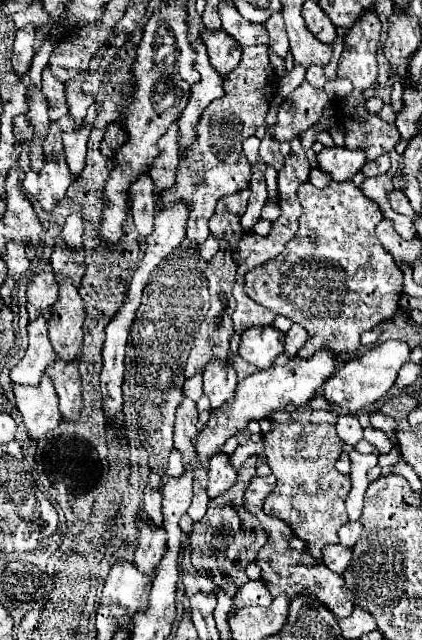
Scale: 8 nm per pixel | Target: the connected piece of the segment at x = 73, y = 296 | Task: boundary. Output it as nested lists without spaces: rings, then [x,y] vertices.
[[[63,280],[59,284],[59,300],[53,306],[53,320],[49,322],[49,340],[63,362],[75,362],[81,356],[83,320],[83,298],[71,280]]]

